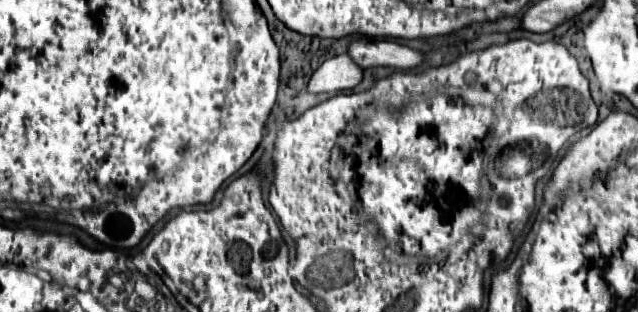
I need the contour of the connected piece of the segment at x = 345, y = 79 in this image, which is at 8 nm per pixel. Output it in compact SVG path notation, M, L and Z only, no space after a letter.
M341 54L323 62L323 66L313 72L307 90L315 94L331 92L331 88L333 92L341 92L355 88L361 80L363 80L363 68L357 66L351 56Z

